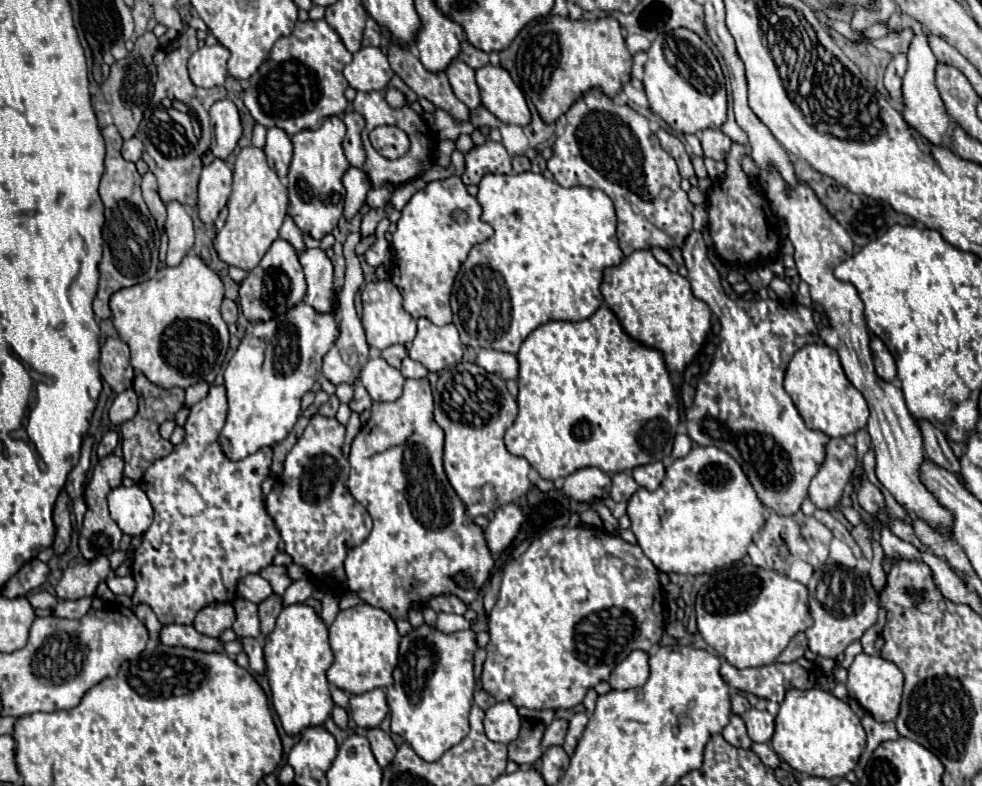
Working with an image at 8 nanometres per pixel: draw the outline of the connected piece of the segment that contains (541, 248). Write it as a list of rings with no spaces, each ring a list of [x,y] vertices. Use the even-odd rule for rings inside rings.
[[[523,172],[523,174],[509,174],[509,176],[501,176],[501,174],[487,174],[483,176],[483,180],[479,182],[479,192],[477,192],[477,202],[483,208],[481,220],[487,222],[489,226],[493,226],[495,234],[473,246],[473,250],[469,252],[469,258],[463,262],[455,284],[453,284],[453,294],[451,294],[451,308],[453,308],[453,324],[459,330],[461,342],[465,346],[471,348],[493,348],[499,352],[509,352],[509,354],[517,354],[521,342],[541,324],[551,322],[551,320],[569,320],[569,322],[579,322],[589,318],[601,304],[603,304],[603,296],[599,292],[601,280],[603,280],[603,270],[607,266],[617,266],[623,260],[623,252],[619,248],[617,242],[617,216],[615,216],[615,208],[611,198],[603,192],[603,190],[593,190],[593,188],[581,188],[581,186],[573,186],[573,188],[563,188],[553,180],[543,178],[541,174],[533,174],[533,172]]]

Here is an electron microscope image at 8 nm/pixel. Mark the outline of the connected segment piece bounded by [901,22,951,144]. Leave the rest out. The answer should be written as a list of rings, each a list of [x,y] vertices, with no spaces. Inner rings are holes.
[[[913,22],[913,42],[909,46],[909,52],[907,52],[907,60],[909,60],[909,66],[907,66],[907,72],[905,72],[905,78],[903,78],[903,118],[907,120],[907,124],[911,128],[915,128],[919,134],[923,134],[929,142],[933,144],[941,144],[945,132],[949,130],[949,116],[943,108],[943,100],[939,96],[939,90],[935,86],[935,66],[937,66],[937,58],[935,54],[931,52],[929,44],[927,44],[927,30],[919,24],[919,22]]]

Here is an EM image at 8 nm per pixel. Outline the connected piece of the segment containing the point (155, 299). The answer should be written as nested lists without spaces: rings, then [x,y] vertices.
[[[187,254],[179,266],[175,266],[175,268],[165,266],[165,268],[161,268],[151,280],[145,280],[145,282],[141,282],[141,284],[135,284],[135,286],[131,286],[131,288],[121,288],[119,292],[115,292],[115,294],[111,296],[111,300],[109,300],[109,308],[111,308],[113,326],[115,326],[115,330],[119,332],[119,338],[121,338],[121,340],[129,346],[129,350],[131,350],[131,366],[137,368],[137,370],[141,370],[141,372],[143,372],[153,384],[157,384],[159,388],[173,388],[173,386],[189,388],[191,384],[197,384],[197,382],[201,382],[201,380],[213,384],[213,378],[217,376],[217,372],[221,370],[221,364],[223,364],[223,360],[225,360],[225,354],[227,354],[227,348],[229,348],[229,330],[227,330],[227,324],[223,322],[221,312],[219,312],[221,302],[223,302],[223,282],[221,282],[221,278],[219,278],[211,268],[207,268],[199,256]]]

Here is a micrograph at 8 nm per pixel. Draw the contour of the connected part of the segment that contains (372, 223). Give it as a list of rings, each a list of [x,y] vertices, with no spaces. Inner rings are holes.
[[[369,210],[369,212],[363,216],[363,220],[361,220],[361,236],[363,236],[363,238],[371,236],[371,234],[375,232],[379,220],[381,220],[381,216],[379,216],[375,210]]]

